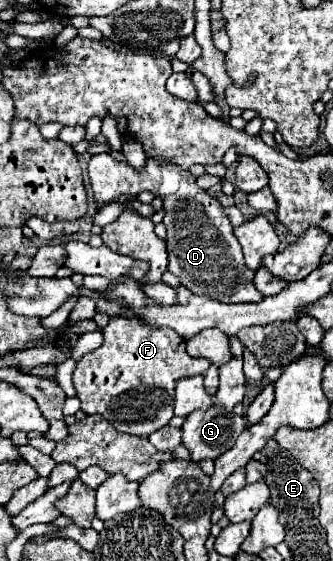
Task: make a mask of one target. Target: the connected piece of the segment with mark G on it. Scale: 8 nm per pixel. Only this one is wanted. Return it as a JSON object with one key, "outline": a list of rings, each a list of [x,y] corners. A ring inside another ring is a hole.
{"outline":[[[212,405],[206,411],[190,413],[182,425],[182,443],[190,449],[192,461],[216,459],[234,447],[238,435],[246,429],[246,419]]]}

